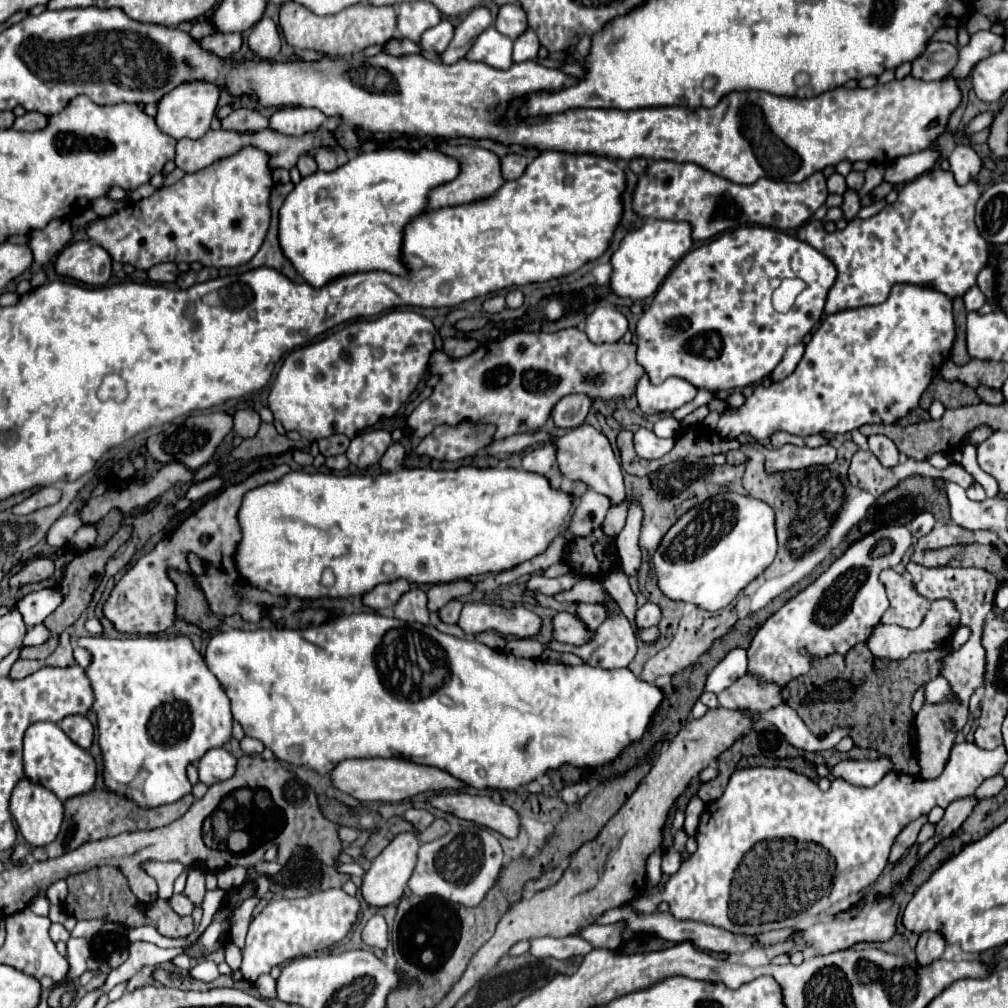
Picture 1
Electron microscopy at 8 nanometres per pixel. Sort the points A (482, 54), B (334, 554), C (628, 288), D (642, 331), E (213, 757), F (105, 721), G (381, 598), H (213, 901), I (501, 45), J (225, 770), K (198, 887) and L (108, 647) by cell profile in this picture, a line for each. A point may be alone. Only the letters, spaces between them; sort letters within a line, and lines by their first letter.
A I
B
C
D
E J
F L
G
H
K

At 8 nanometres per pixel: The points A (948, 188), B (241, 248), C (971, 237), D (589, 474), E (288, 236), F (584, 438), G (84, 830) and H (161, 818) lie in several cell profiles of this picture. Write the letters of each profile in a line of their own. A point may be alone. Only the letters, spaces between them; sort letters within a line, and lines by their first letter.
A C
B
D F
E
G H

